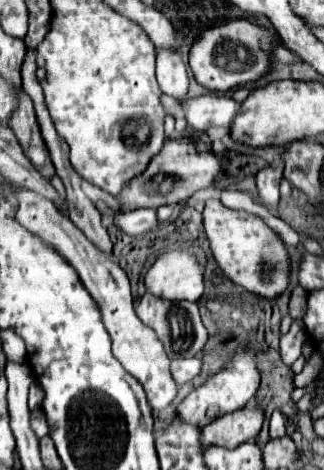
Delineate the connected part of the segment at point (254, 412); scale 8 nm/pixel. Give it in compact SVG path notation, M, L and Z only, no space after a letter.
M257 406L225 414L203 428L203 446L213 442L219 442L219 446L239 446L259 434L263 418L263 410Z

